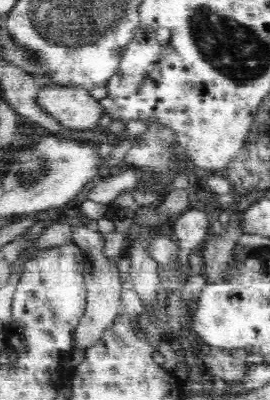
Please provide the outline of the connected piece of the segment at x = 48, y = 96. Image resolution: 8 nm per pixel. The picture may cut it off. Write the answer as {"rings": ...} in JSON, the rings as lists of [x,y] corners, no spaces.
{"rings":[[[44,85],[44,88],[38,93],[37,105],[51,114],[52,118],[58,119],[58,122],[64,124],[66,128],[78,128],[78,130],[94,128],[104,115],[99,99],[94,98],[84,87]]]}

